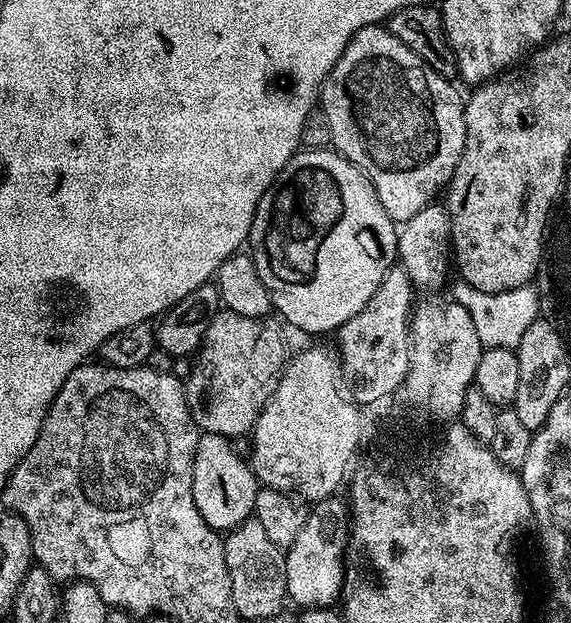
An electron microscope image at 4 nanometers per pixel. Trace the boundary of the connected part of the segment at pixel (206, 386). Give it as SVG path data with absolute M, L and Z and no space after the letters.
M224 309L218 311L217 316L209 322L207 333L201 338L201 345L192 360L193 368L190 369L189 376L184 376L183 379L189 412L204 434L234 437L233 435L241 435L244 431L245 434L252 432L253 422L275 393L285 371L285 335L280 326L282 327L282 324L273 317L239 317L239 313L231 313Z

